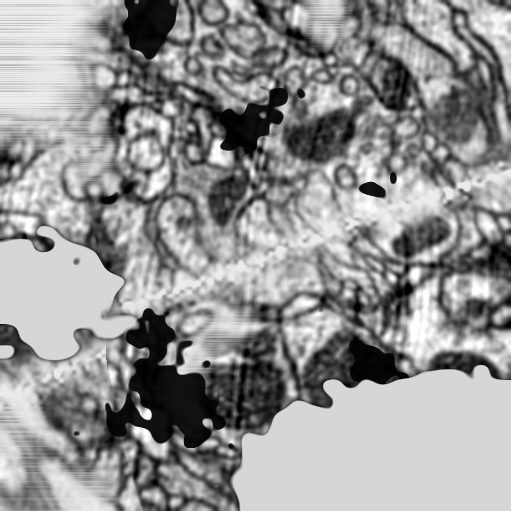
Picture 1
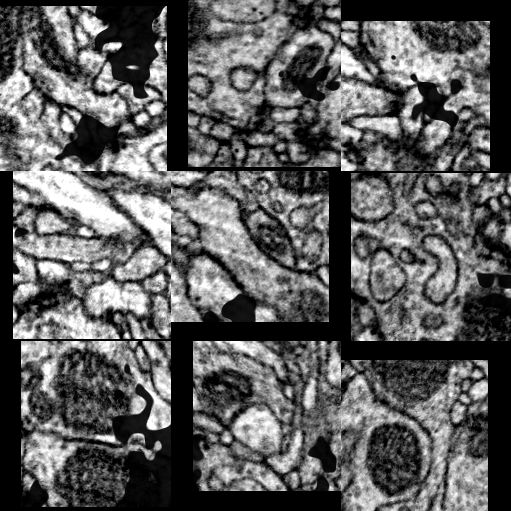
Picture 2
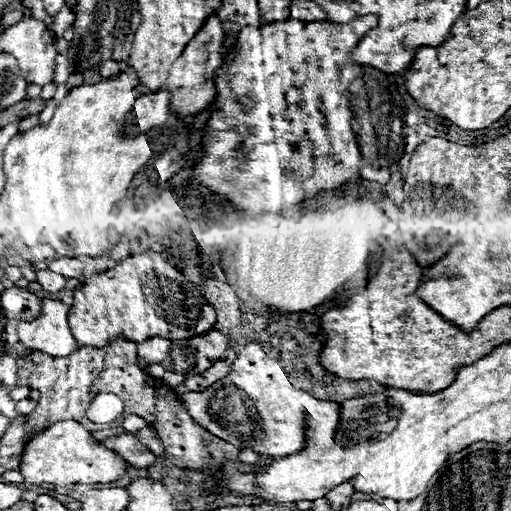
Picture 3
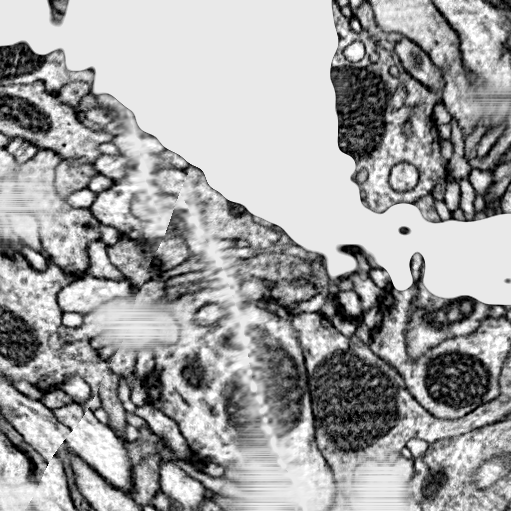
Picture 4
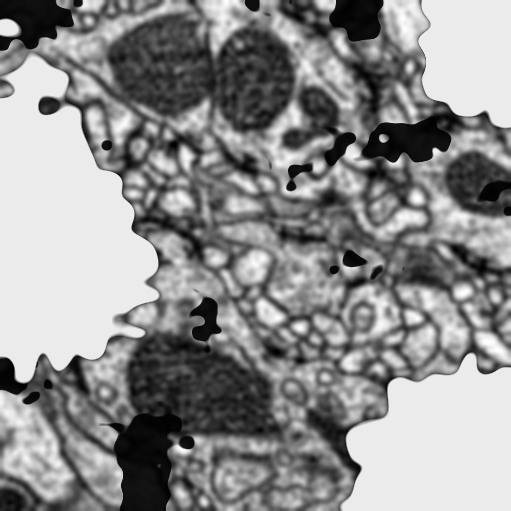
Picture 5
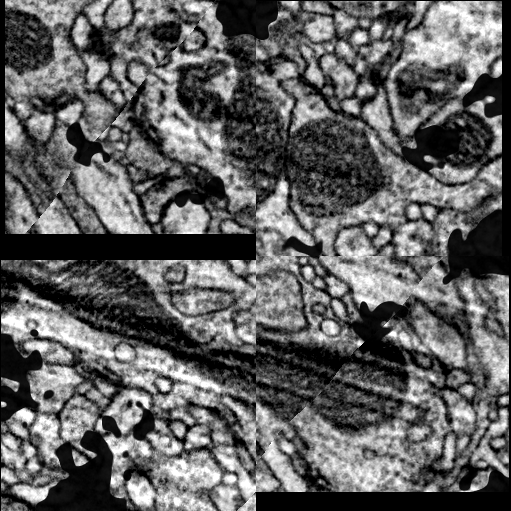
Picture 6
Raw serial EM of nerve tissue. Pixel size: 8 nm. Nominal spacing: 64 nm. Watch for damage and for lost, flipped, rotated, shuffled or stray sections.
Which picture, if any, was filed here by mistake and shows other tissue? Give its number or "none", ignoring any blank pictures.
3

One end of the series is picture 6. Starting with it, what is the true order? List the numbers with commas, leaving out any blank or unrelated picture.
6, 5, 4, 2, 1

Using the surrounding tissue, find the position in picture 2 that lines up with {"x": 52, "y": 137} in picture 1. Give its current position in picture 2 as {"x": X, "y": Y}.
{"x": 93, "y": 71}

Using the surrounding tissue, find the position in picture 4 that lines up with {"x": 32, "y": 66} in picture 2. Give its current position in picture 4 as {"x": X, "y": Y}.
{"x": 36, "y": 91}

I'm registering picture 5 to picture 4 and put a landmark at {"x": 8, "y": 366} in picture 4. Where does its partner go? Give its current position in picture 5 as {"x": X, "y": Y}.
{"x": 485, "y": 148}

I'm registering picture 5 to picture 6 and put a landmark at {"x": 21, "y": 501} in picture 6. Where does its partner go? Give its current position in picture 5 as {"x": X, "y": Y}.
{"x": 472, "y": 261}

